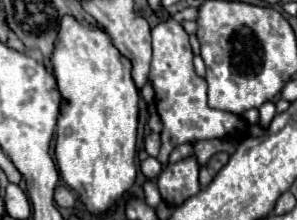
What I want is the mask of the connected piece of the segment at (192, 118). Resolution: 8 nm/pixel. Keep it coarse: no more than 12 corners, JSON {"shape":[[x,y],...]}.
{"shape":[[182,23],[152,29],[158,161],[182,143],[248,135],[208,105]]}

